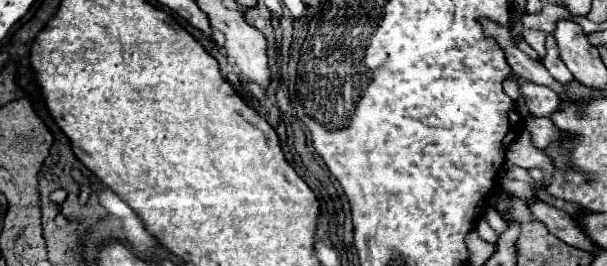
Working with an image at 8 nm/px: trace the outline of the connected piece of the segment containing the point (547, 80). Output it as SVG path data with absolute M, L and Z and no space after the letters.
M482 21L484 25L484 31L494 35L498 41L500 41L500 47L506 51L506 59L508 59L508 65L512 67L512 71L516 71L520 77L524 79L530 79L534 81L536 85L544 85L544 87L550 87L554 93L558 95L564 95L566 93L566 87L562 83L558 83L556 79L550 77L548 69L540 63L540 61L532 61L526 53L522 53L510 39L510 29L506 27L500 27L492 21Z

